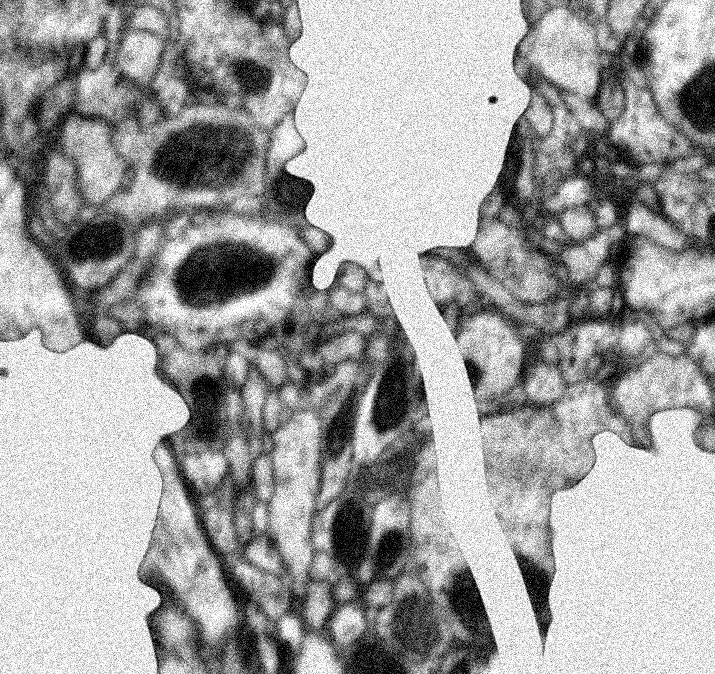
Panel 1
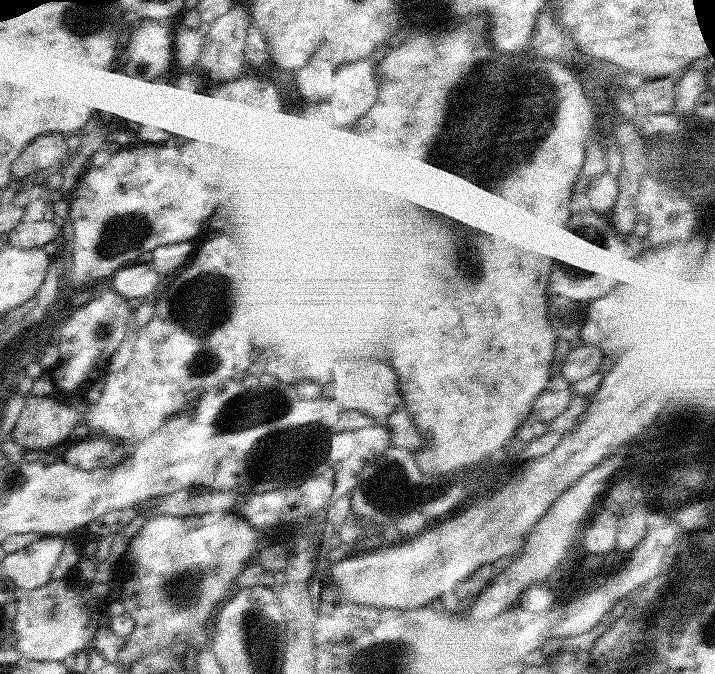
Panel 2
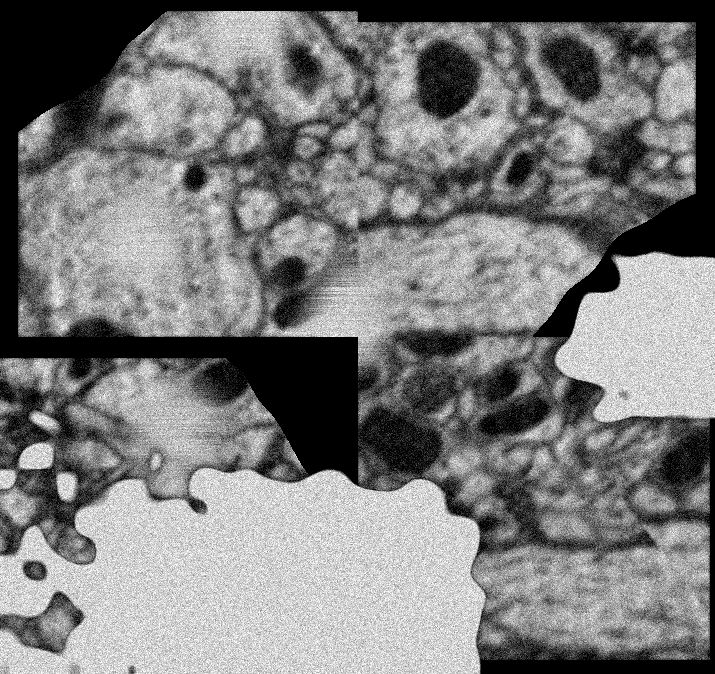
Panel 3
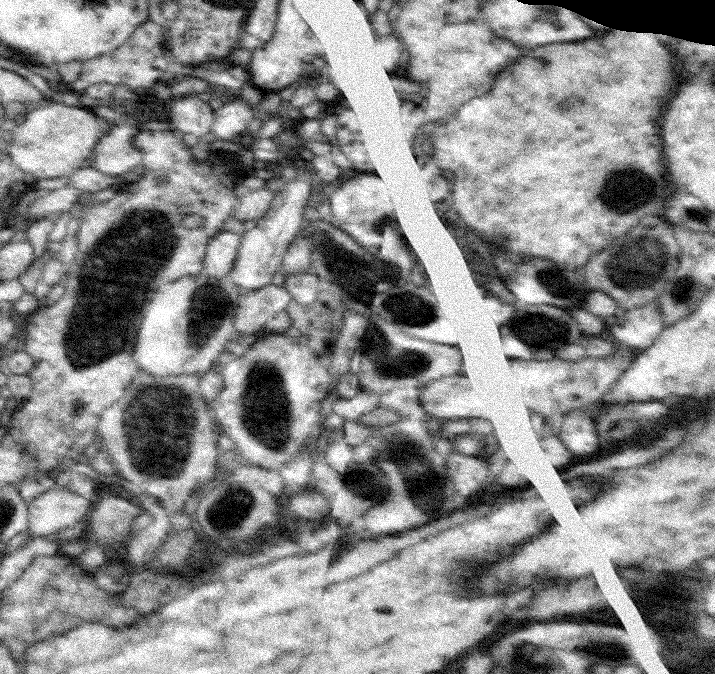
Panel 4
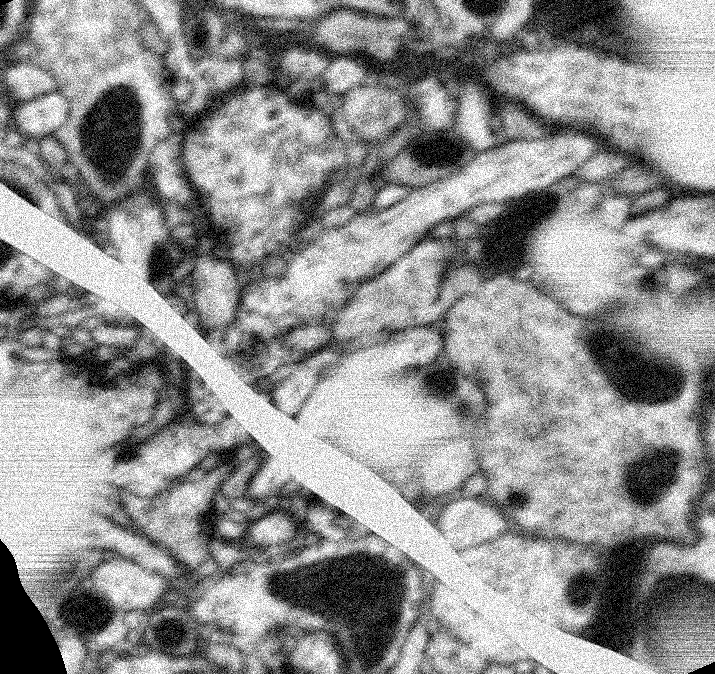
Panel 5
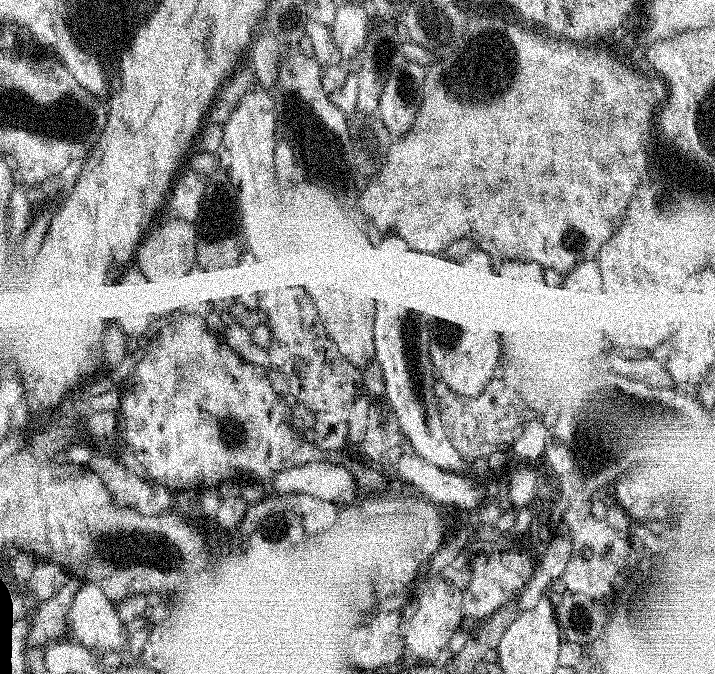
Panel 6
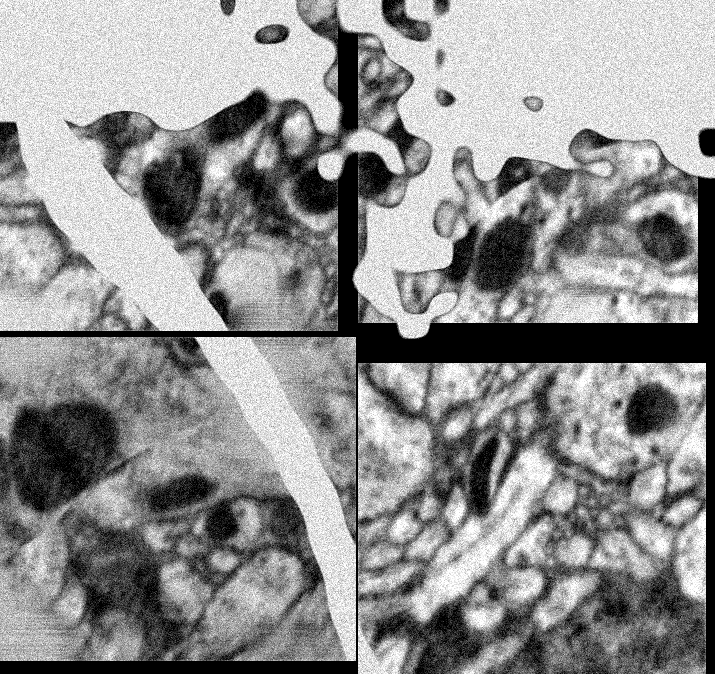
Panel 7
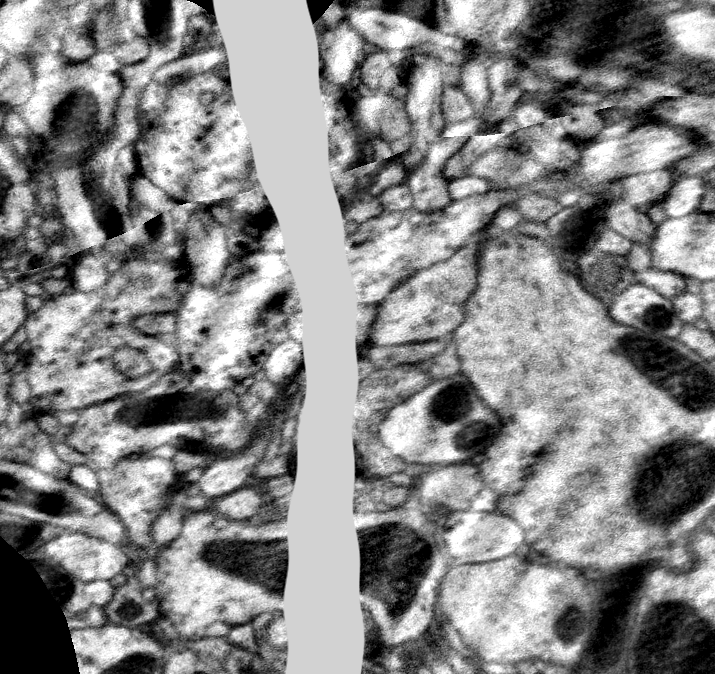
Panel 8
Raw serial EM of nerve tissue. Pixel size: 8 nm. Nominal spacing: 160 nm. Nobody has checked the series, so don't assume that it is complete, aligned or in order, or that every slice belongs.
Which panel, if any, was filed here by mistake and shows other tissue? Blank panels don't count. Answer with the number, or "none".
none

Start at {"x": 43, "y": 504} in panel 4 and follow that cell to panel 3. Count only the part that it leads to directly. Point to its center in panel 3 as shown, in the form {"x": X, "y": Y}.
{"x": 678, "y": 86}

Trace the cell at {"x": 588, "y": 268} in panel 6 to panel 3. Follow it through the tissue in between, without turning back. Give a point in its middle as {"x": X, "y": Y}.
{"x": 241, "y": 140}

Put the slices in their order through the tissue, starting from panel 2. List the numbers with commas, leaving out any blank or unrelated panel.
2, 7, 8, 5, 6, 3, 1, 4

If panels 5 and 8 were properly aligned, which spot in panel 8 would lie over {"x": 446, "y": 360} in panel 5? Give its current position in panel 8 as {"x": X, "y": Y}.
{"x": 466, "y": 381}

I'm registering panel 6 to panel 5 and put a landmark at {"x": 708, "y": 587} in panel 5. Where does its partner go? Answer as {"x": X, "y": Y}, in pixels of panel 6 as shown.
{"x": 706, "y": 86}

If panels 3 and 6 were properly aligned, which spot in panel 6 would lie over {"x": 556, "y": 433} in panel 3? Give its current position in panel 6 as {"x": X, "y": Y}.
{"x": 348, "y": 124}

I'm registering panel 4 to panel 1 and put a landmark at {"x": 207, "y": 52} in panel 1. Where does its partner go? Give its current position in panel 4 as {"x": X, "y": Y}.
{"x": 55, "y": 459}

